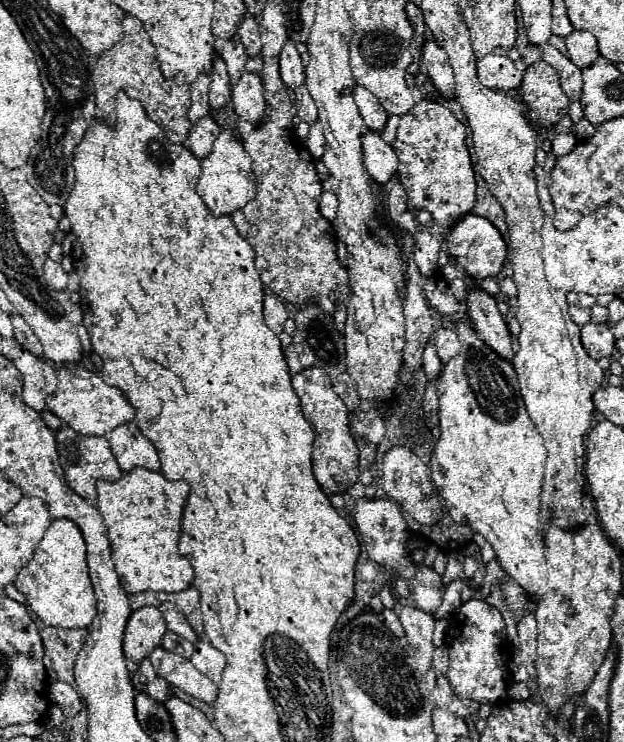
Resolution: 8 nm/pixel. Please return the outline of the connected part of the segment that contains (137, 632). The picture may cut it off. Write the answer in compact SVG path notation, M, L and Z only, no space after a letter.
M142 607L134 611L124 635L126 657L136 663L142 663L156 647L162 645L162 637L166 631L166 621L158 609Z

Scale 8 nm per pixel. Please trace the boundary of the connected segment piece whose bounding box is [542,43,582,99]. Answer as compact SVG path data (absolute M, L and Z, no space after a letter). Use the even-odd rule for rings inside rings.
M544 43L542 45L542 51L544 51L542 59L560 77L560 85L562 85L564 93L570 99L578 99L580 97L580 91L582 91L582 75L580 75L580 69L566 55L562 55L554 45L550 45L550 43Z

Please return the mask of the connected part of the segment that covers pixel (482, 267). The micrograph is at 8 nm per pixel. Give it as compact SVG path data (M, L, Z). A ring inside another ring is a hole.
M468 213L446 237L446 247L448 253L456 259L456 263L474 279L474 281L484 281L488 277L496 277L500 271L504 253L506 253L506 241L502 239L500 231L486 221L484 217L478 217L474 213Z

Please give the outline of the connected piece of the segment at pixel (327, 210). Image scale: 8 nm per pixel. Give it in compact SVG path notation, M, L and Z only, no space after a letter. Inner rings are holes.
M324 193L320 197L320 215L330 221L334 217L334 213L336 213L336 197L332 193Z

